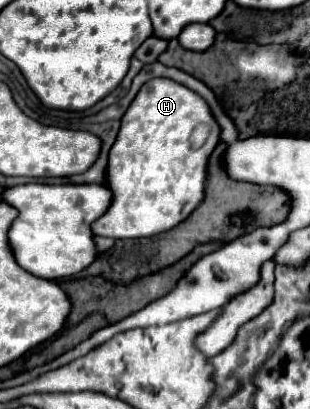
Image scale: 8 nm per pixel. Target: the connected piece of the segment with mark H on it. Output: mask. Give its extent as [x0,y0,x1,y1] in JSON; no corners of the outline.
[91,78,219,238]

